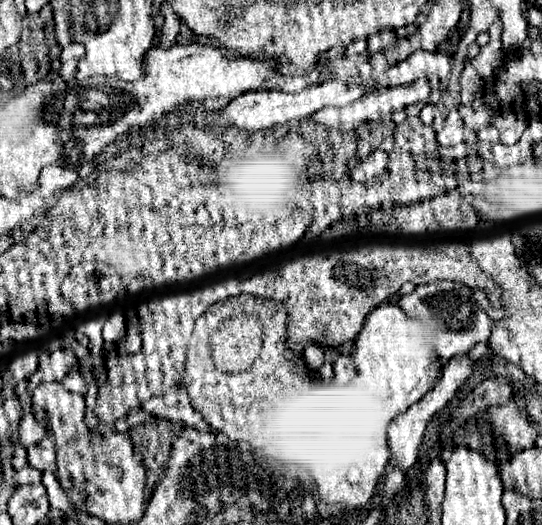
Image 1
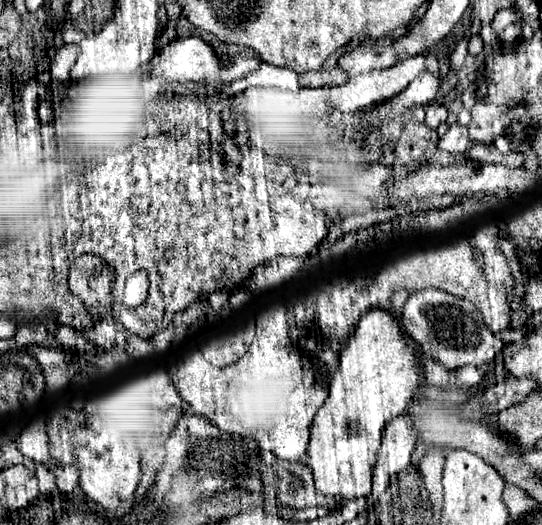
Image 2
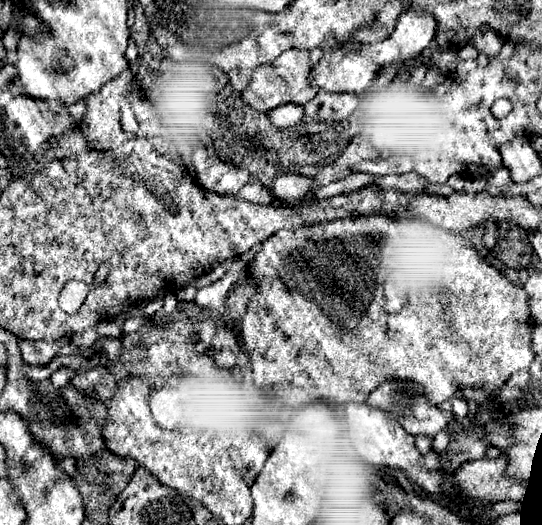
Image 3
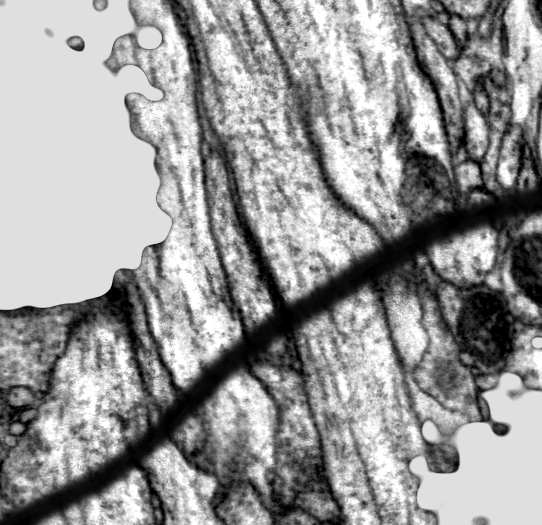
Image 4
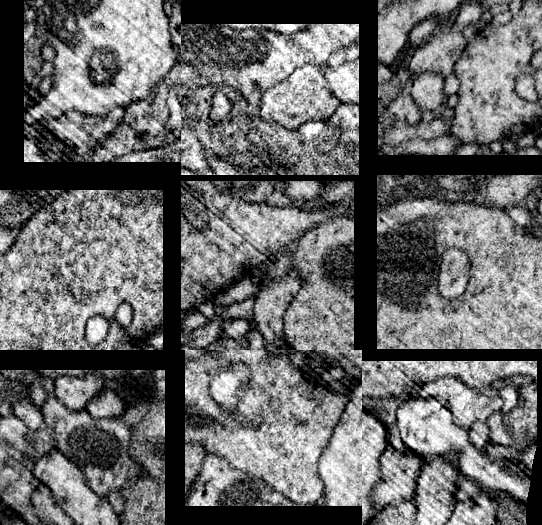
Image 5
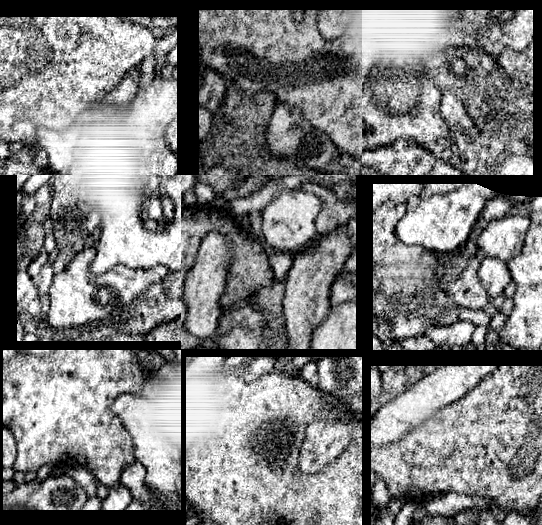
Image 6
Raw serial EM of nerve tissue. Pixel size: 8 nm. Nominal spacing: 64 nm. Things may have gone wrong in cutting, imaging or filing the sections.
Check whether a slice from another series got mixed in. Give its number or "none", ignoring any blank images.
4

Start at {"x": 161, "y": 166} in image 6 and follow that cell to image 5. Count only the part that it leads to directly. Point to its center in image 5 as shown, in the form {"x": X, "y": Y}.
{"x": 276, "y": 297}

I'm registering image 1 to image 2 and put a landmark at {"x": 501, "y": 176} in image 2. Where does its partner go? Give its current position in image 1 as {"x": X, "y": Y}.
{"x": 493, "y": 167}

